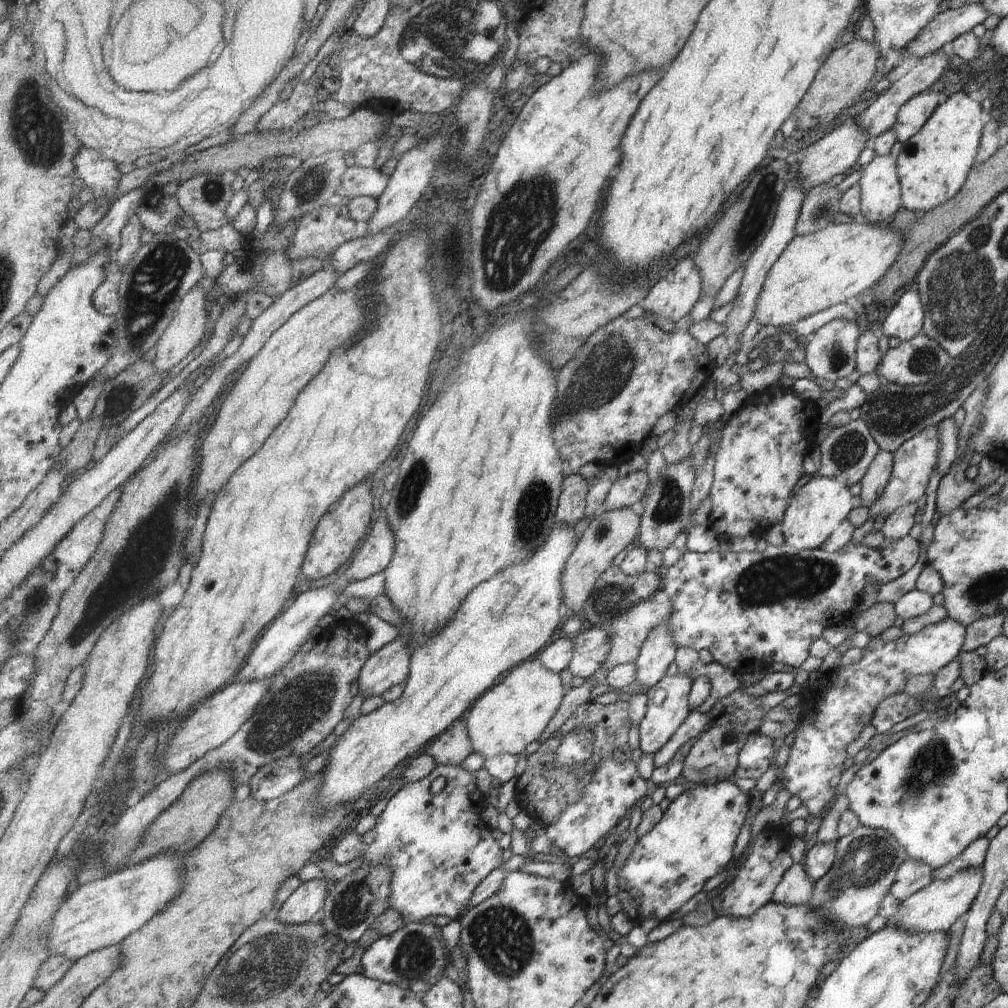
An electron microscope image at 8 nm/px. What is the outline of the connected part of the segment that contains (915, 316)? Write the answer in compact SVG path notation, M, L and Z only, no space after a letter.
M906 291L885 316L881 333L905 341L922 332L923 310L915 291Z

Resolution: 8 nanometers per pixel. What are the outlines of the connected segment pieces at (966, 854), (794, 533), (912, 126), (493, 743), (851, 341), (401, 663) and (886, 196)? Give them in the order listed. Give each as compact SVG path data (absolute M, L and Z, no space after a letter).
M985 836L973 840L959 856L939 868L932 869L931 878L945 880L945 878L949 878L949 876L953 876L953 874L961 872L961 870L967 870L967 868L973 868L973 870L981 868L988 844L989 840Z
M815 475L789 499L781 522L783 543L797 550L819 549L825 538L849 514L851 499L852 495L847 485Z
M927 90L907 100L895 116L895 124L892 126L895 140L902 143L917 134L935 107L945 102L946 98L943 93Z
M538 656L517 665L497 685L477 697L477 701L463 716L474 752L484 760L501 754L519 756L531 742L539 741L567 693L559 672L545 668Z
M832 320L805 343L804 363L812 377L835 381L854 370L859 330L851 320Z
M397 638L385 648L371 655L359 676L359 693L364 699L383 696L393 686L403 684L410 677L412 652L403 638Z
M890 155L874 156L871 162L861 168L857 182L860 190L860 214L867 223L885 224L902 208L895 164L896 159Z

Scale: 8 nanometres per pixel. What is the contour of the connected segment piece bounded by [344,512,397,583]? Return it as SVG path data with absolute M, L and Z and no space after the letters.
M386 512L371 526L361 548L354 555L351 565L344 572L348 582L365 580L387 570L395 556L395 534L387 520Z

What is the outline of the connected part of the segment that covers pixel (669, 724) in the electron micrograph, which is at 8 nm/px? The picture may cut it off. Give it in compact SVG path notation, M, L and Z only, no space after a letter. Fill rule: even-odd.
M679 674L666 676L657 686L648 689L648 708L645 718L638 727L639 748L642 754L656 755L662 748L667 746L667 742L675 736L675 732L692 713L689 694L693 690L694 680L689 674Z

